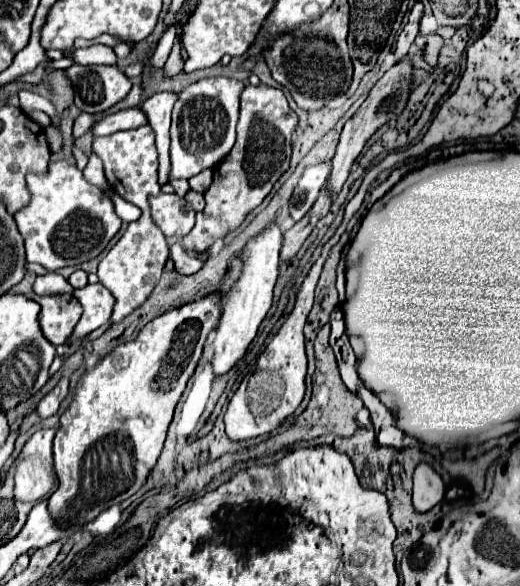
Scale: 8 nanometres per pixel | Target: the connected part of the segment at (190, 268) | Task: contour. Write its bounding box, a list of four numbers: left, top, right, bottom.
[170,243,204,275]

